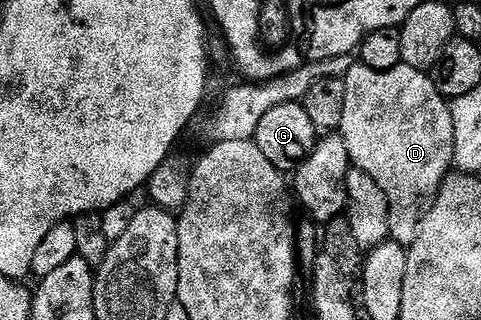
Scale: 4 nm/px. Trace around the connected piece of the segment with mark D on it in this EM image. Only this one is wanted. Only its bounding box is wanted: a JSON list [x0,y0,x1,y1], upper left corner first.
[338,62,455,248]

